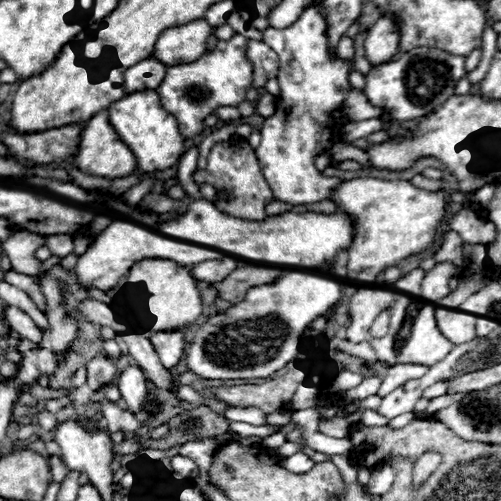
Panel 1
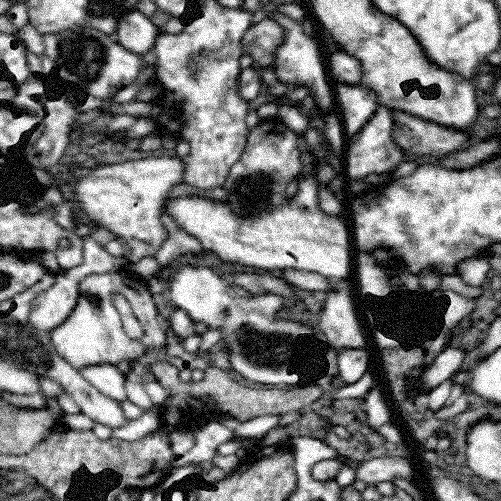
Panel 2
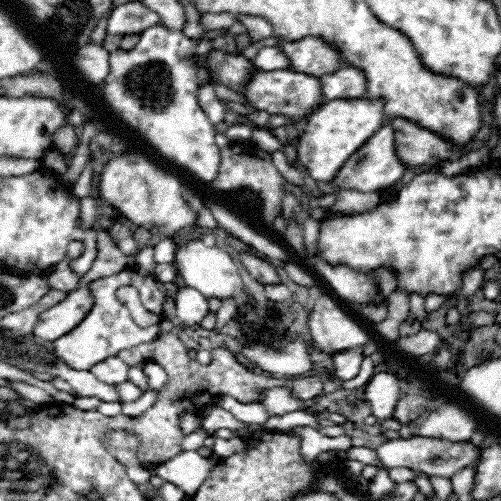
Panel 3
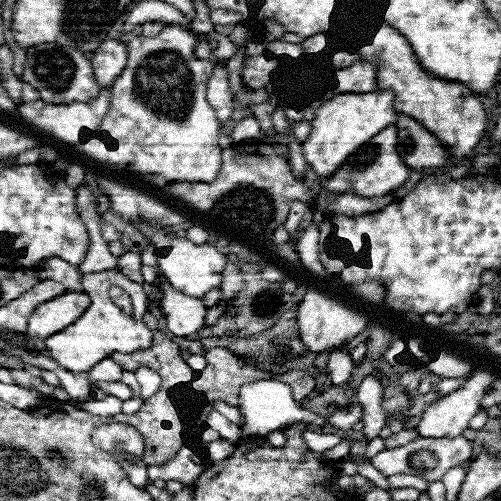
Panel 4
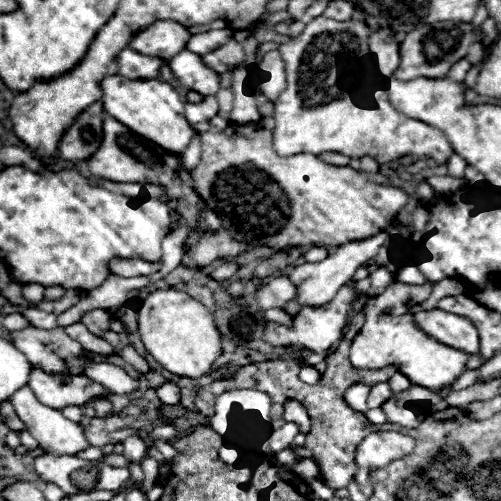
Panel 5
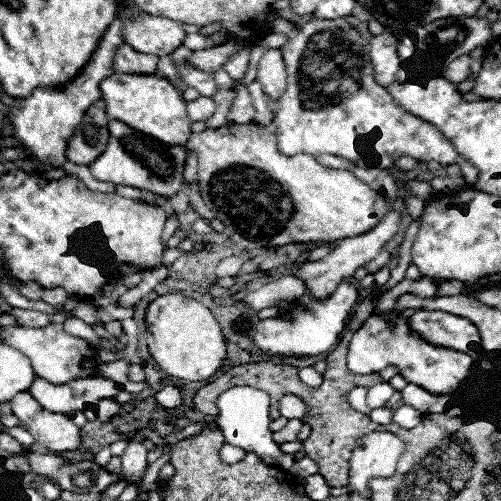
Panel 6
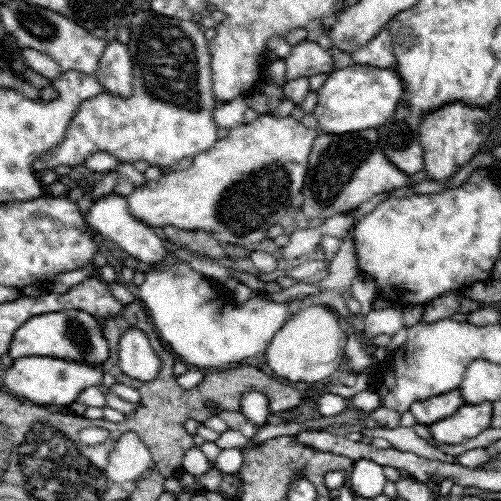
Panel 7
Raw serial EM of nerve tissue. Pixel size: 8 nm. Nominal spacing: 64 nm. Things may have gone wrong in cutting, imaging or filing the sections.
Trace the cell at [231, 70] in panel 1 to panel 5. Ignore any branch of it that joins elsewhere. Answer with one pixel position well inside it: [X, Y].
[185, 66]

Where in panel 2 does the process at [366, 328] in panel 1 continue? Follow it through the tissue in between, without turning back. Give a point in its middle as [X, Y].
[94, 333]

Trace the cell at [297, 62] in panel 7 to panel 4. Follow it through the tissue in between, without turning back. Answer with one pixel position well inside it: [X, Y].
[260, 71]

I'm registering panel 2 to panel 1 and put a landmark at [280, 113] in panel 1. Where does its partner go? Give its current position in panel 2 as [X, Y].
[231, 94]

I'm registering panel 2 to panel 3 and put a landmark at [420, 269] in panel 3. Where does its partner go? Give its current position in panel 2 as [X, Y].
[418, 259]

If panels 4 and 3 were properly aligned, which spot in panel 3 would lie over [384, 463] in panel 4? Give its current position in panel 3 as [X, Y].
[394, 456]

